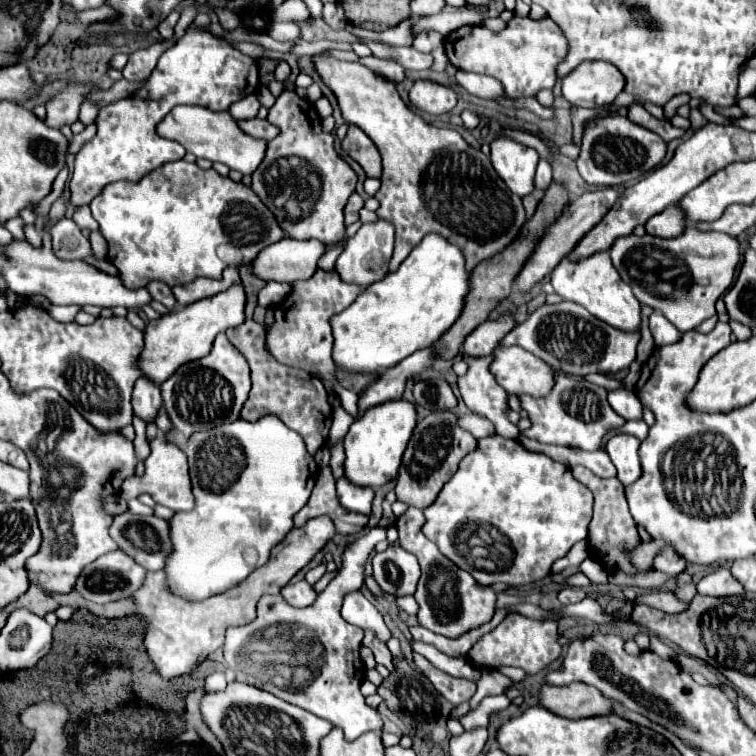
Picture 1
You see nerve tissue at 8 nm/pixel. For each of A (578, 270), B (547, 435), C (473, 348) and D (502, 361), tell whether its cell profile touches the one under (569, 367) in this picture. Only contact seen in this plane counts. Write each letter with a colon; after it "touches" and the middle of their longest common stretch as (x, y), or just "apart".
A: touches (599, 318)
B: touches (568, 374)
C: touches (507, 332)
D: touches (530, 352)

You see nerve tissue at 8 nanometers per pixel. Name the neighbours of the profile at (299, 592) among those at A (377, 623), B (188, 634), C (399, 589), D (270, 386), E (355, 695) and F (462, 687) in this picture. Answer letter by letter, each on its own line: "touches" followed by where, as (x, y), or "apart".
A: apart
B: touches (283, 586)
C: apart
D: apart
E: touches (297, 606)
F: apart

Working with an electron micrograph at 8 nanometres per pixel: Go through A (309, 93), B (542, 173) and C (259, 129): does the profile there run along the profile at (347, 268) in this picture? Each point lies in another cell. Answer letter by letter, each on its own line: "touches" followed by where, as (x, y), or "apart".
A: apart
B: apart
C: apart

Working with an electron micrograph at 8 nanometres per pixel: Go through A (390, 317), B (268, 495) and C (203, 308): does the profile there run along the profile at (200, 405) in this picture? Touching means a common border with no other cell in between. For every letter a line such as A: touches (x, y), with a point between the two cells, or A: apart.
A: apart
B: touches (215, 427)
C: touches (194, 360)

